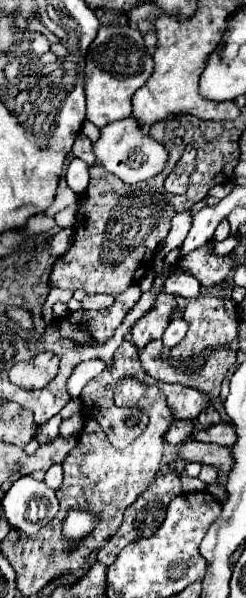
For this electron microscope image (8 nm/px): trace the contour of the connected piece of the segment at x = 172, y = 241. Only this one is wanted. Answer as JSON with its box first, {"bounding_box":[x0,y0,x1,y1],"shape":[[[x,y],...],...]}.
{"bounding_box":[160,210,192,258],"shape":[[[190,210],[176,212],[176,216],[172,216],[170,224],[172,224],[170,234],[168,234],[168,238],[164,240],[164,244],[160,246],[160,256],[162,256],[162,258],[164,258],[170,250],[182,246],[186,234],[188,234],[188,230],[190,230],[190,224],[192,224],[192,214],[190,214]]]}

